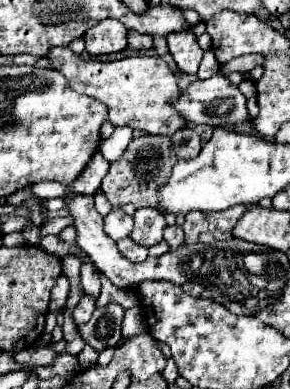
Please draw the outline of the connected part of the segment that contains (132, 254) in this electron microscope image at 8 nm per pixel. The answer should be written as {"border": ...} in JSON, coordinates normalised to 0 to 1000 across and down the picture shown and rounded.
{"border":[[[417,612],[417,617],[403,617],[403,638],[410,638],[417,658],[431,658],[431,663],[452,668],[452,674],[493,674],[493,668],[514,658],[507,638],[466,627],[452,612]]]}

